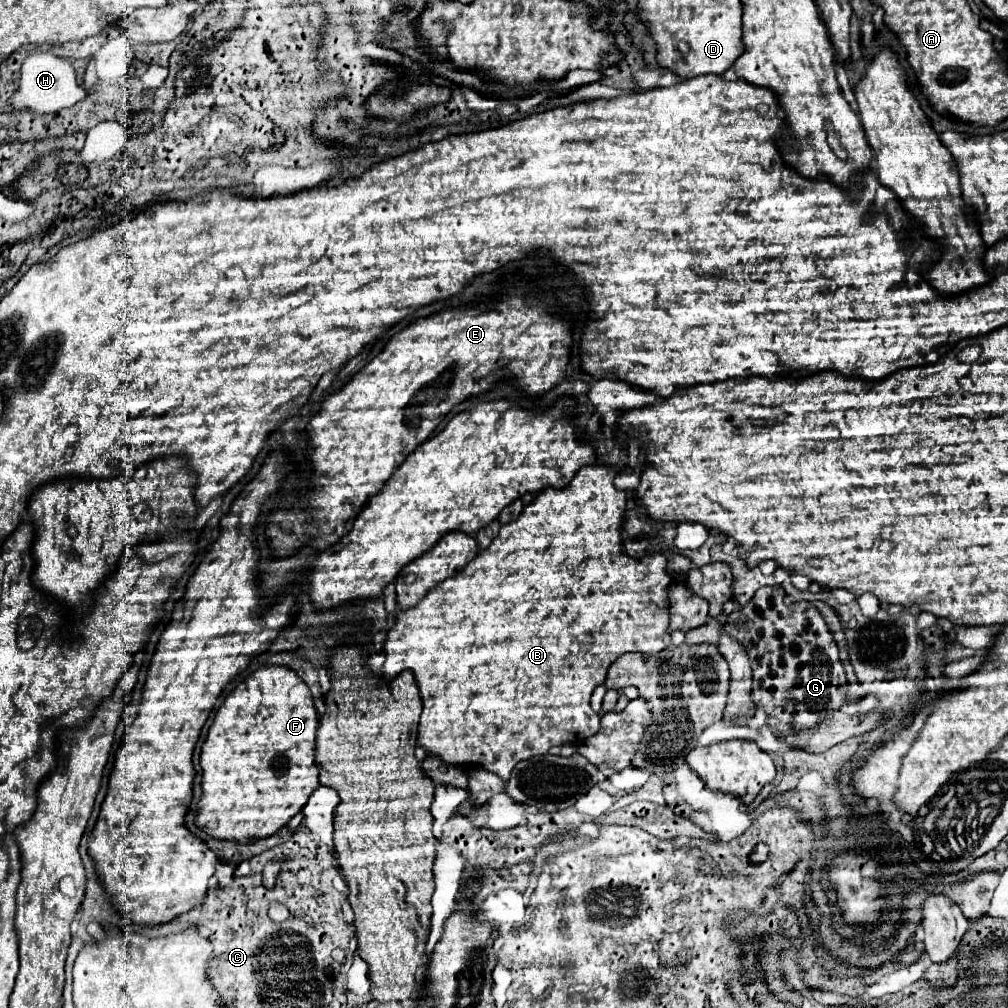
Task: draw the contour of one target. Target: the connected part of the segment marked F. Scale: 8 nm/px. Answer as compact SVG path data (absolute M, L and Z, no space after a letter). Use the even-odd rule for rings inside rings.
M262 666L260 670L256 670L254 674L250 674L244 682L240 682L224 700L224 704L220 706L220 710L214 716L214 722L208 730L208 736L202 744L202 754L200 754L200 766L202 766L202 796L198 802L198 810L196 810L196 826L202 828L208 836L216 838L216 840L230 840L230 842L250 842L250 840L260 840L260 838L268 838L272 834L276 834L282 826L286 826L286 822L290 818L294 818L302 806L306 804L308 796L320 786L318 782L318 768L316 768L316 728L318 728L318 714L314 710L314 698L308 690L308 686L302 682L302 678L292 672L290 668L284 666Z

